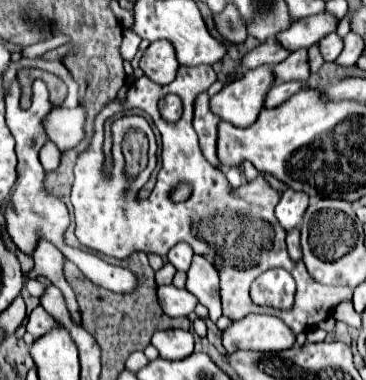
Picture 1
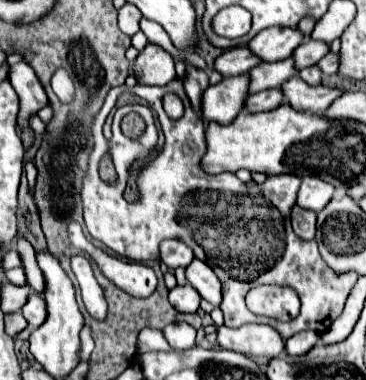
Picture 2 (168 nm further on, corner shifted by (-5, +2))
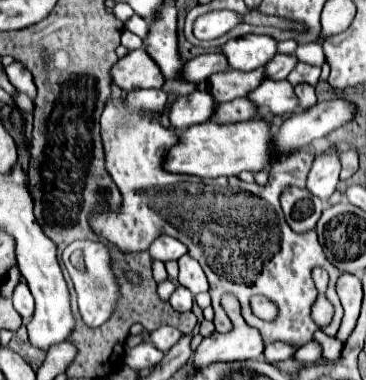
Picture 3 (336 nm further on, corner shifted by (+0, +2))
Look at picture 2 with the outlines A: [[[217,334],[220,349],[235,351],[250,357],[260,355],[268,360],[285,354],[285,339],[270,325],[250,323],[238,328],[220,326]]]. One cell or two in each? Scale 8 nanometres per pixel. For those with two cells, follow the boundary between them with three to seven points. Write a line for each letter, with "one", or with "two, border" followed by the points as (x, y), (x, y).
A: one

